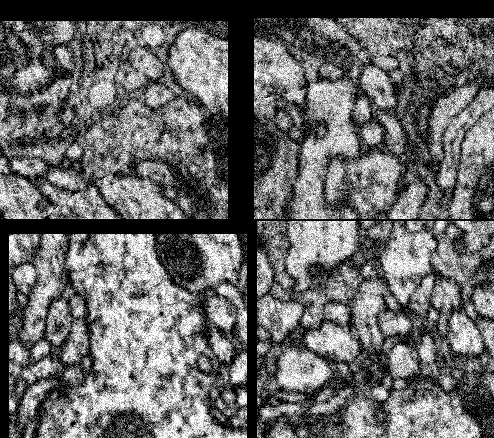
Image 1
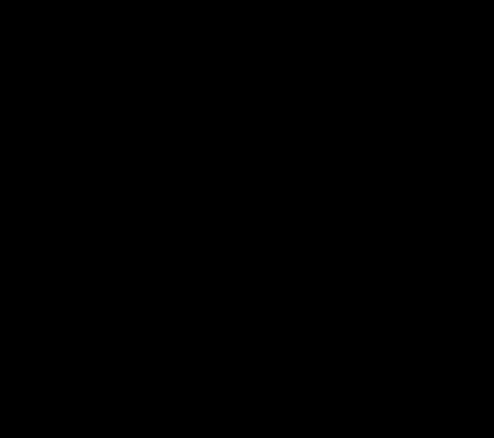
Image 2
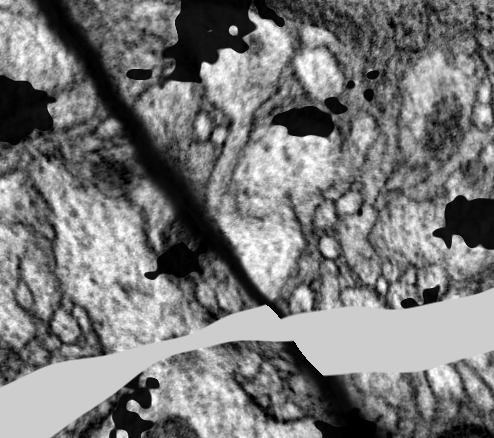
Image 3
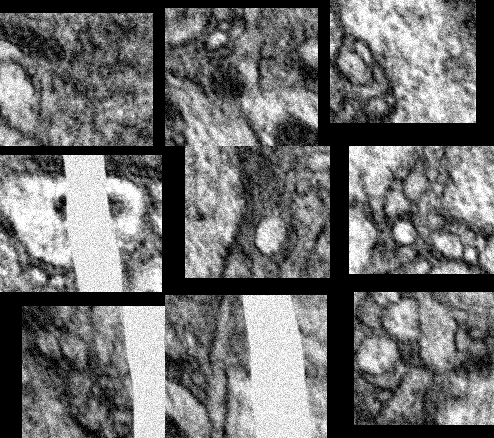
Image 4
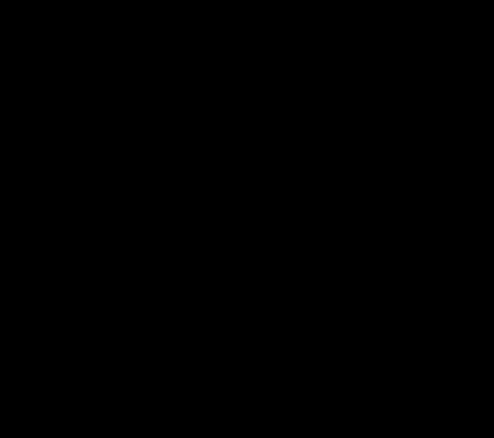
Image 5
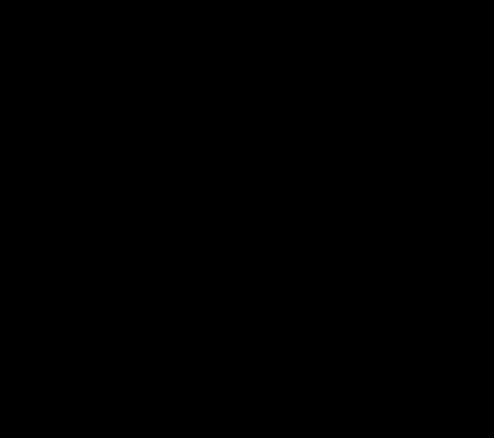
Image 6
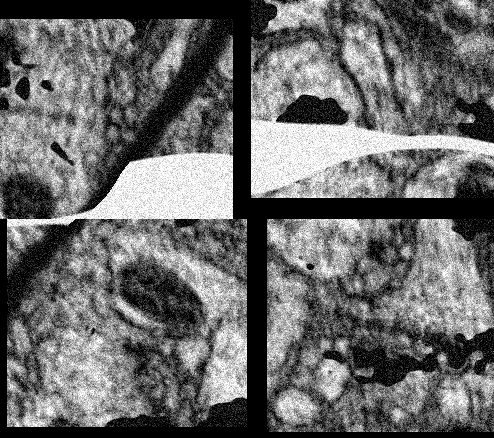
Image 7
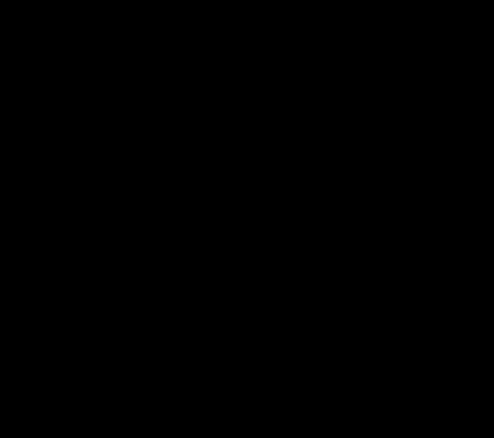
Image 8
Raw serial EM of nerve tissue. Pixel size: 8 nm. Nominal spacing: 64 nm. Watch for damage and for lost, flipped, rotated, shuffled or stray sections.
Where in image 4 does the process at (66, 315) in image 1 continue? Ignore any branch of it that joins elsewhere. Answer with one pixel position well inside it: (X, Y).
(360, 74)

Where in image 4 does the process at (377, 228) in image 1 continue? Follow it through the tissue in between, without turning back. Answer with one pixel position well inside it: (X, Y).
(397, 205)

